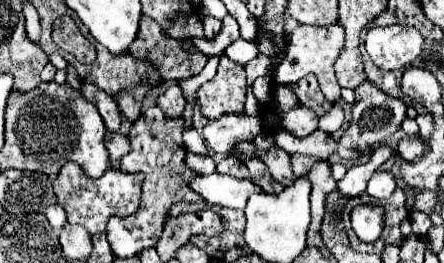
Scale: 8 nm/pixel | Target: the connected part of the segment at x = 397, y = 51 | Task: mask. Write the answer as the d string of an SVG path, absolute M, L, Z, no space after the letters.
M411 26L371 28L365 38L365 50L381 70L399 70L419 58L423 38Z

